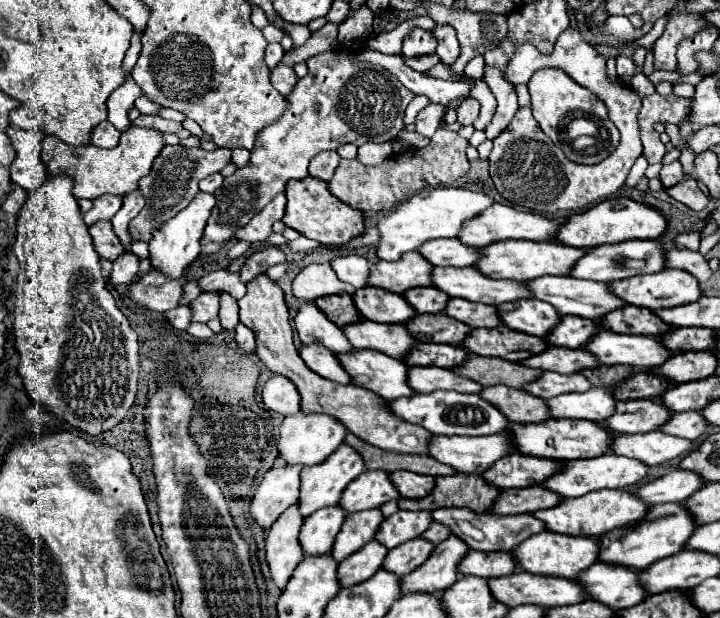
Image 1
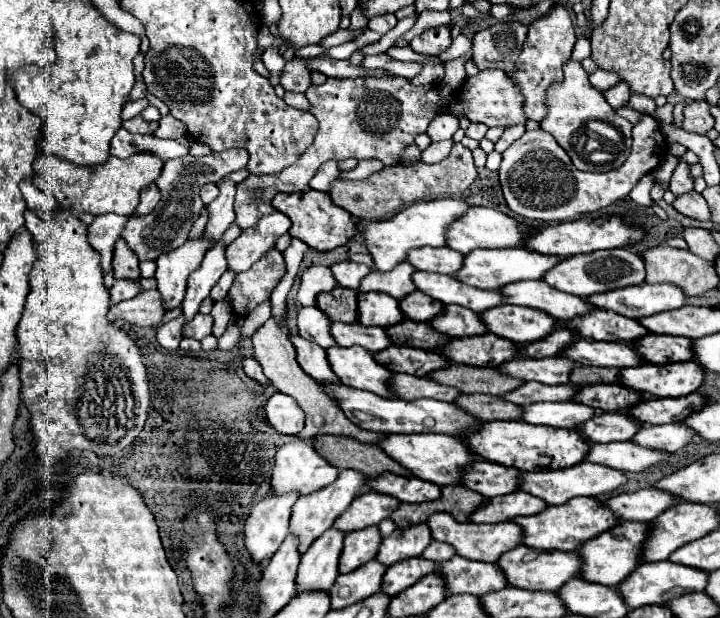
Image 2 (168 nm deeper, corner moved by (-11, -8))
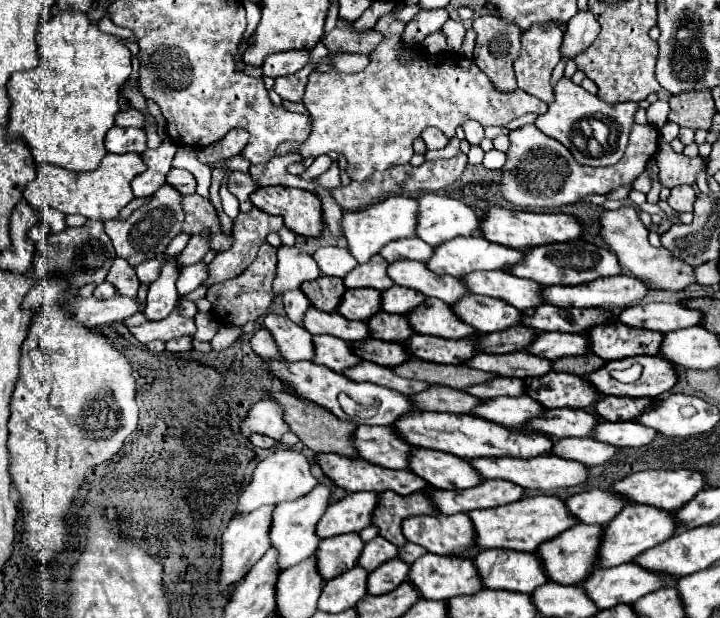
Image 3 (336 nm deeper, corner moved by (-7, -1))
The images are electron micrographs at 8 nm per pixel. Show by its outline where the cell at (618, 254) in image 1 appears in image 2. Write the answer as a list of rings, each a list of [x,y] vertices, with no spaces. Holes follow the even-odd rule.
[[[618,247],[618,249],[592,251],[592,253],[582,253],[576,257],[560,259],[558,265],[554,265],[552,269],[544,273],[542,281],[546,281],[550,287],[558,291],[578,295],[578,297],[588,297],[592,293],[604,293],[604,291],[612,291],[612,289],[620,289],[628,285],[638,285],[644,281],[644,277],[646,273],[644,273],[642,257],[638,253]]]

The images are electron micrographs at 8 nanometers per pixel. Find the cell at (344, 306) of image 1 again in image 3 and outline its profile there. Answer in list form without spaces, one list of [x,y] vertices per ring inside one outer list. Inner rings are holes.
[[[320,276],[312,282],[304,282],[300,290],[310,298],[312,306],[322,310],[322,312],[336,312],[342,294],[346,292],[344,280],[342,278],[330,278],[330,276]]]

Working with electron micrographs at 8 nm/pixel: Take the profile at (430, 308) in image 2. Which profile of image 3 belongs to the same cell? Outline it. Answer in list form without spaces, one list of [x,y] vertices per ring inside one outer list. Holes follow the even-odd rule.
[[[392,286],[390,290],[382,292],[382,310],[392,312],[392,314],[410,314],[424,300],[426,300],[426,296],[420,294],[418,290]]]

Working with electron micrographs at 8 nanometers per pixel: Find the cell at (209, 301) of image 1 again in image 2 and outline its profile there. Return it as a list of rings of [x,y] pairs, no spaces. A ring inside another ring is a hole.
[[[194,315],[192,321],[182,325],[182,337],[190,337],[202,341],[206,335],[212,333],[212,317],[210,315]]]

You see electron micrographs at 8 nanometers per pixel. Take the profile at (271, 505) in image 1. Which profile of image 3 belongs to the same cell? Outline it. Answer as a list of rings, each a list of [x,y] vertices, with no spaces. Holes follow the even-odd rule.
[[[260,506],[252,514],[236,514],[226,532],[222,534],[222,570],[220,570],[220,590],[238,584],[246,572],[266,554],[270,548],[268,530],[272,528],[272,510],[276,506]]]

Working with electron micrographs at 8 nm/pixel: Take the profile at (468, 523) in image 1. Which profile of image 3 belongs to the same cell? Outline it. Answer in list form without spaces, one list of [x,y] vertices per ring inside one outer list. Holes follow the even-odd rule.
[[[468,514],[406,518],[402,532],[408,542],[420,544],[434,554],[464,554],[476,548],[476,530]]]

